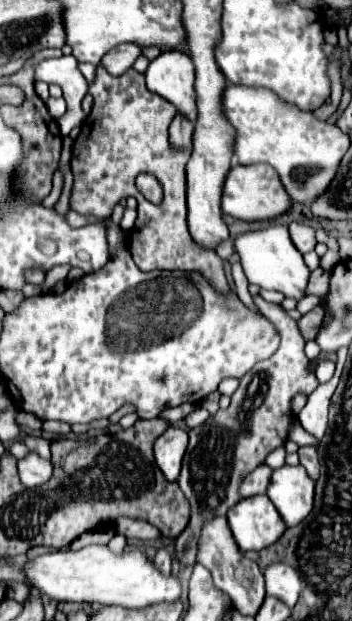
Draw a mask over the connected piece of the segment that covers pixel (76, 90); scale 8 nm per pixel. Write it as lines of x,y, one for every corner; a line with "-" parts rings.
60,56
48,58
36,66
34,82
58,84
64,90
64,100
67,103
66,113
57,120
60,134
68,136
71,130
81,126
86,118
82,110
82,98
88,92
88,84
78,70
78,62
74,56

